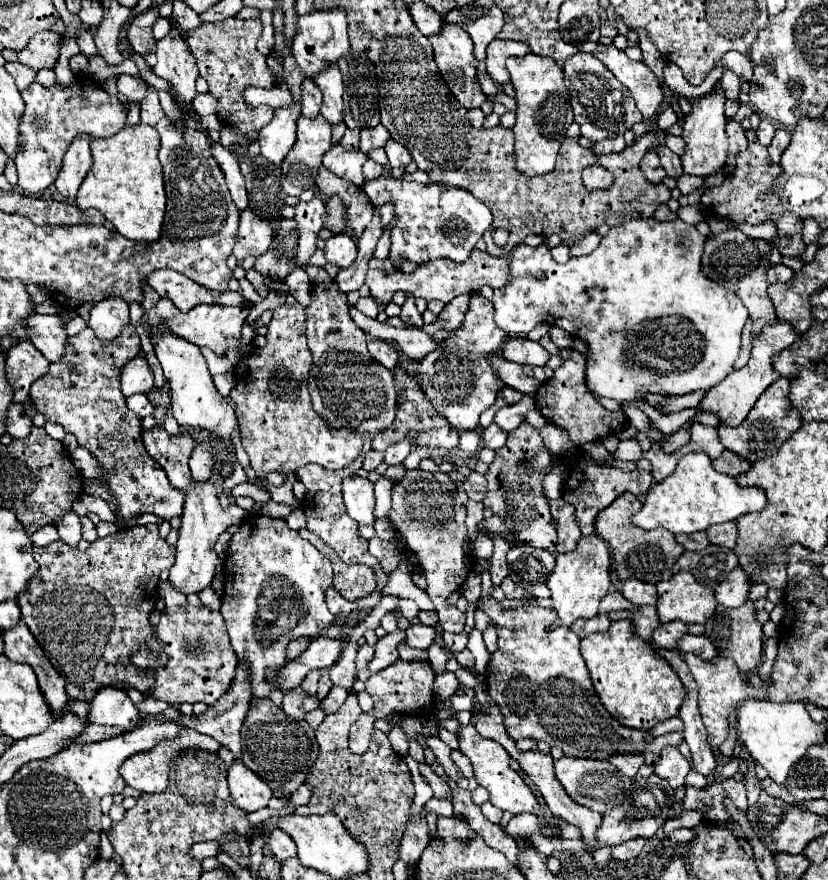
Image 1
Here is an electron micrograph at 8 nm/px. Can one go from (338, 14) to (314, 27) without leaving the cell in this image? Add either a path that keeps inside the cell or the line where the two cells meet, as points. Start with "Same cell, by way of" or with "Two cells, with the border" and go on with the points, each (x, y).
Same cell, by way of (320, 23)

